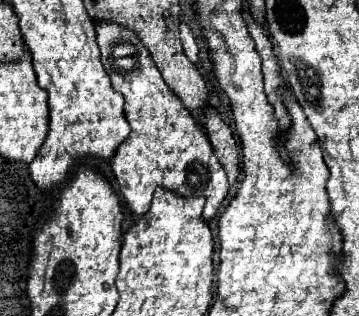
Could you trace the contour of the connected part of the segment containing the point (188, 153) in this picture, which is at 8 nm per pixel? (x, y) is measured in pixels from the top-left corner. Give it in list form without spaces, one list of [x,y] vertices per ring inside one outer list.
[[[114,22],[94,24],[98,46],[102,50],[102,64],[112,80],[114,90],[126,98],[124,112],[132,128],[130,136],[118,146],[112,158],[118,194],[136,216],[146,214],[152,202],[152,194],[158,186],[182,196],[204,194],[208,198],[204,220],[210,220],[226,198],[228,178],[224,166],[214,154],[204,126],[200,126],[200,122],[190,116],[184,102],[160,78],[148,50],[130,28]]]

